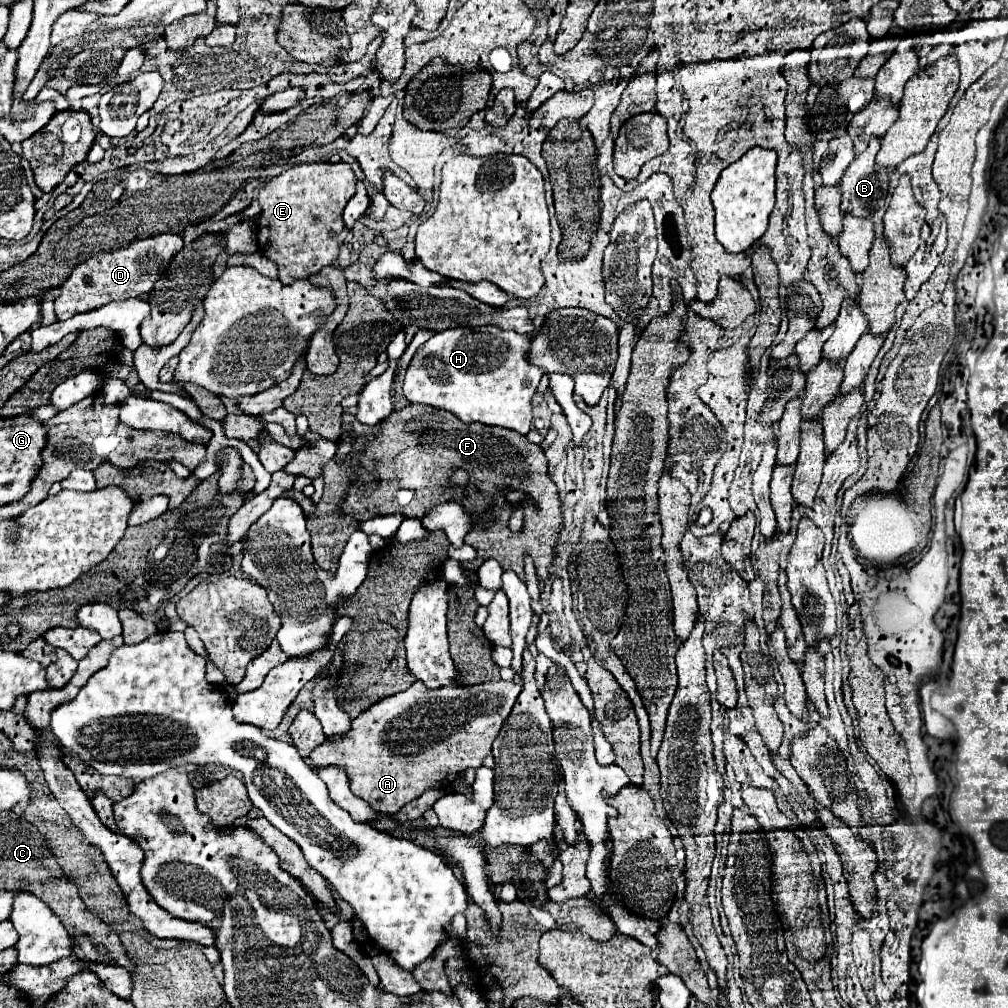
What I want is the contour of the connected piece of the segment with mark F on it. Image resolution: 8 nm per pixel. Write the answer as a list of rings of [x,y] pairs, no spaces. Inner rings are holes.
[[[408,405],[406,409],[402,411],[396,411],[392,413],[386,421],[380,423],[380,431],[378,431],[378,425],[376,427],[368,427],[368,425],[362,425],[354,415],[350,413],[344,413],[342,415],[342,431],[343,433],[354,433],[356,437],[364,437],[364,439],[370,439],[368,443],[368,449],[366,453],[362,453],[356,461],[362,463],[362,467],[372,467],[376,469],[376,461],[378,461],[378,475],[384,475],[380,487],[378,487],[378,481],[372,481],[368,479],[364,473],[356,471],[358,473],[358,481],[354,483],[354,487],[348,491],[348,497],[342,505],[344,513],[354,517],[354,519],[370,519],[370,517],[376,517],[376,515],[392,515],[392,513],[402,513],[404,515],[404,507],[398,505],[394,501],[394,495],[398,489],[412,489],[416,491],[416,497],[406,505],[406,517],[414,517],[414,519],[422,519],[426,509],[432,509],[440,503],[446,503],[446,501],[460,501],[466,511],[474,517],[482,517],[482,515],[492,515],[496,513],[496,521],[490,523],[488,529],[484,527],[474,527],[466,538],[464,543],[466,545],[472,545],[476,549],[476,559],[474,561],[464,561],[460,563],[464,569],[470,569],[470,571],[478,571],[478,567],[482,565],[482,561],[486,559],[496,559],[500,563],[502,569],[512,569],[522,581],[524,581],[524,563],[522,563],[522,557],[524,553],[530,553],[532,559],[534,559],[534,565],[536,565],[536,573],[540,579],[548,579],[548,565],[552,563],[554,559],[554,547],[558,545],[560,541],[560,529],[562,529],[562,511],[560,511],[560,499],[558,499],[558,491],[556,491],[556,485],[552,483],[550,475],[548,475],[548,467],[546,467],[546,459],[544,459],[544,453],[538,449],[538,445],[532,445],[524,435],[520,433],[514,433],[510,429],[504,429],[504,427],[490,427],[490,425],[482,425],[482,423],[462,423],[458,421],[458,417],[454,417],[450,411],[444,411],[444,409],[434,409],[434,407],[428,407],[428,405]],[[456,469],[464,469],[468,473],[468,485],[460,491],[460,497],[464,499],[456,499],[456,487],[450,487],[450,475],[456,471]],[[508,489],[514,489],[514,491],[524,491],[528,497],[528,505],[530,509],[526,509],[526,515],[524,515],[524,529],[520,533],[512,533],[508,529],[508,519],[510,519],[510,507],[506,505],[508,501],[504,499],[506,497],[506,491]]]

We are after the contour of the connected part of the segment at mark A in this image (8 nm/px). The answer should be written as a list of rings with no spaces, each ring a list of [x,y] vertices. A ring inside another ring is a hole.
[[[416,681],[402,693],[386,697],[360,713],[352,721],[352,729],[342,737],[330,737],[310,753],[314,767],[338,765],[344,767],[352,793],[364,799],[376,813],[398,813],[408,801],[420,797],[426,789],[446,789],[464,769],[478,769],[482,759],[490,753],[492,741],[498,735],[502,723],[512,711],[516,697],[522,691],[522,681],[490,681],[480,685],[448,685],[440,689],[426,689],[422,681]]]

